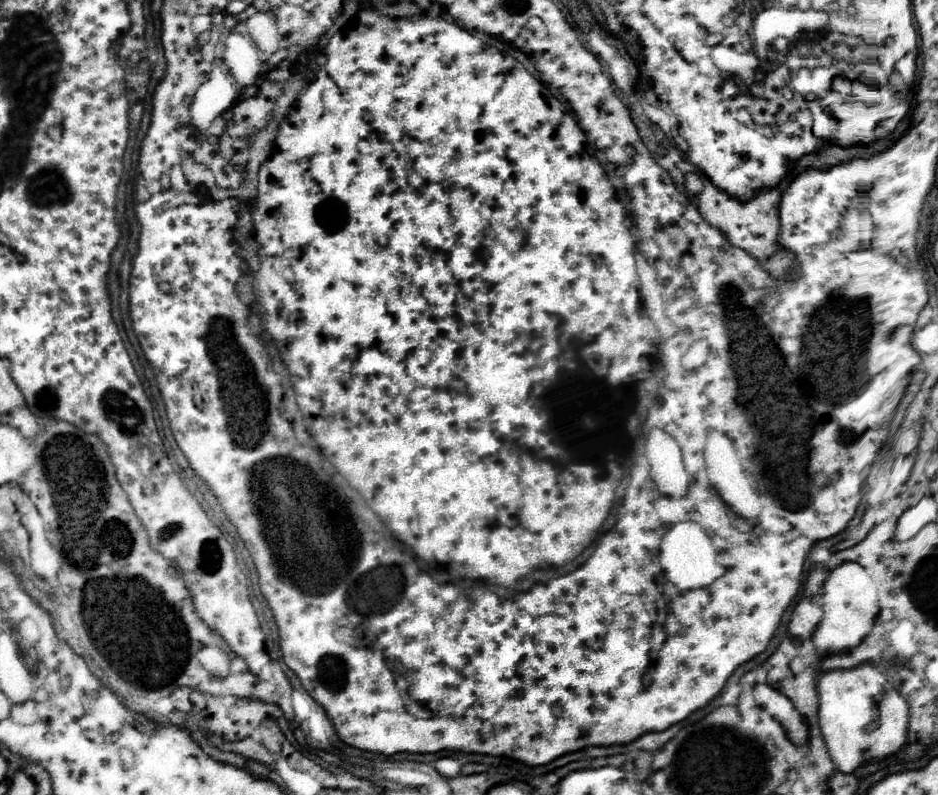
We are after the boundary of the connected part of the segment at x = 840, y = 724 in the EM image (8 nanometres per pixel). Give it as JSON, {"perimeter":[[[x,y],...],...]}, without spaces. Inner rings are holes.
{"perimeter":[[[861,663],[851,669],[819,671],[817,695],[821,735],[837,771],[851,773],[863,761],[889,757],[905,745],[909,725],[907,701],[897,693],[875,663]],[[869,723],[875,723],[877,727],[867,731]]]}

